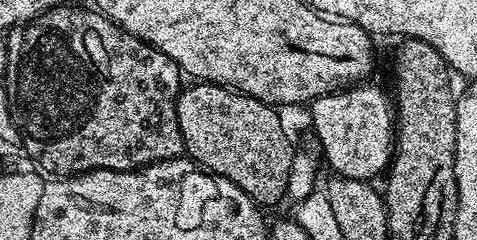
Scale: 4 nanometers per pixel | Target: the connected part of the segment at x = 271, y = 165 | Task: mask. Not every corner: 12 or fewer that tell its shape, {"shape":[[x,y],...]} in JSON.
{"shape":[[219,83],[176,98],[185,152],[261,208],[285,202],[281,112]]}

